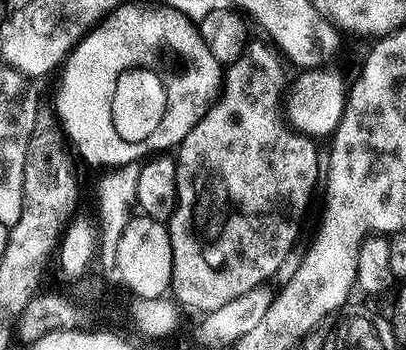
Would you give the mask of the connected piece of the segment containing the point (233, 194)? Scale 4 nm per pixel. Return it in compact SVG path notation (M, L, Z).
M266 40L250 42L249 48L237 61L232 61L226 66L222 92L215 98L215 102L207 108L207 113L199 120L185 135L185 139L177 146L177 195L175 210L169 218L171 231L171 242L173 243L173 275L171 276L170 292L182 306L192 305L195 309L210 311L217 307L225 307L225 303L233 303L245 291L253 291L253 287L262 285L278 274L279 267L283 261L292 256L291 248L299 237L299 224L311 205L311 196L315 193L315 184L321 181L321 165L319 169L319 153L315 150L316 142L308 137L306 133L300 133L292 129L286 116L281 112L281 98L289 85L289 76L283 70L285 61L282 56Z

